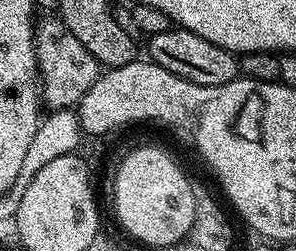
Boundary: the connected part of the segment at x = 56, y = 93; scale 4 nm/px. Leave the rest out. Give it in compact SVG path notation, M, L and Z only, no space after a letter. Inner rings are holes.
M55 16L38 23L35 31L35 51L39 57L39 76L41 79L41 94L45 99L48 111L65 110L78 107L79 101L93 88L93 84L99 79L101 67L99 61L69 32L69 28Z

